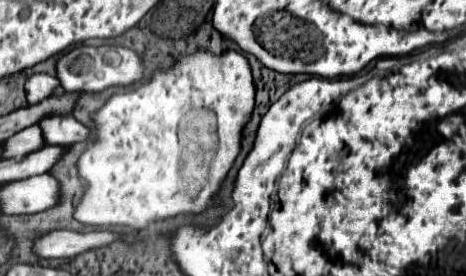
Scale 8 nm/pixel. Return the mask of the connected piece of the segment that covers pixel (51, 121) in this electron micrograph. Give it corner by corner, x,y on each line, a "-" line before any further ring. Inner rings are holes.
71,114
45,118
45,122
41,122
39,126
43,128
43,136
47,138
47,144
71,146
71,144
87,140
91,134
91,130
79,120
75,120

